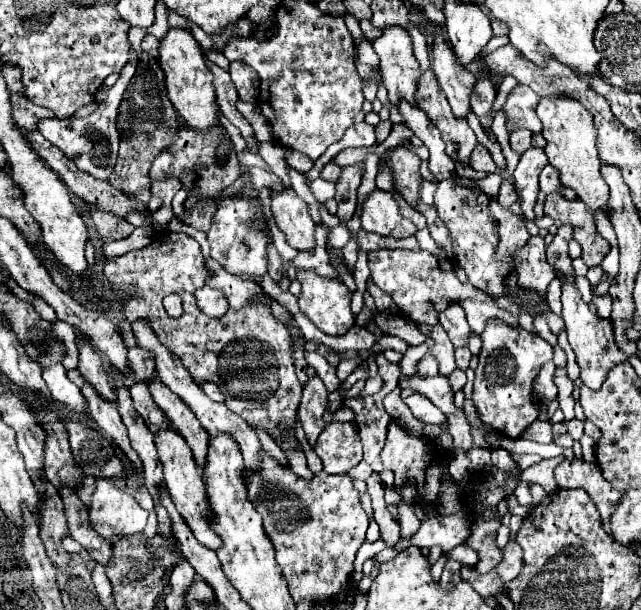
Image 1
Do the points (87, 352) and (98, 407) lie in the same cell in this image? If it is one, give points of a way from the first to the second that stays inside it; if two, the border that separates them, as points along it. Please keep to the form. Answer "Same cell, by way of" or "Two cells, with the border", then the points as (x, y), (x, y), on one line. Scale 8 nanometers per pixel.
Two cells, with the border (87, 383), (95, 388), (101, 398), (116, 403)

